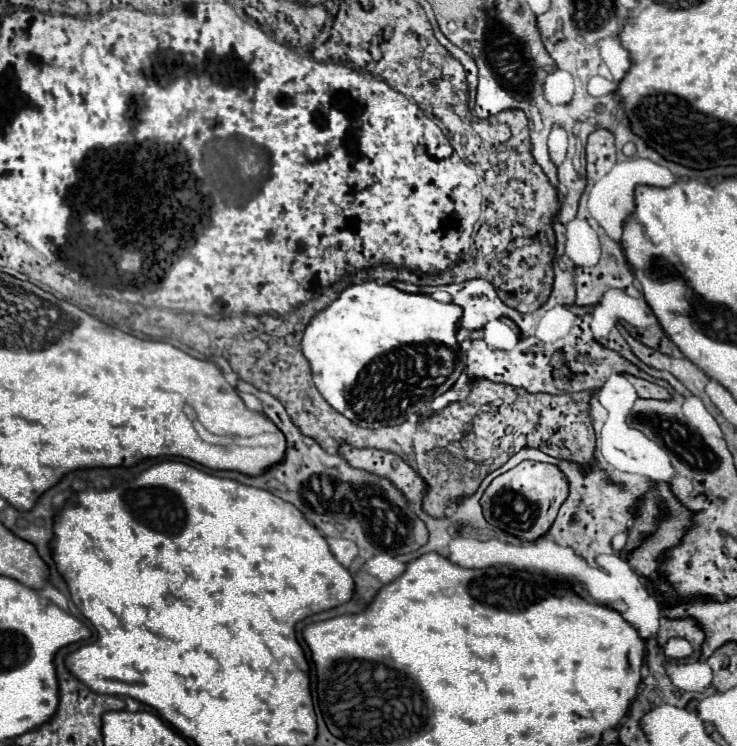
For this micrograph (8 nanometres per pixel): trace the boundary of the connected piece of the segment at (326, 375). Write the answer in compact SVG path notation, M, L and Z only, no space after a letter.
M364 282L348 286L324 312L318 312L302 338L302 352L310 362L312 378L324 400L350 422L362 428L382 428L406 422L422 406L450 390L466 370L456 340L462 308L444 304L426 294L400 292L392 284Z

